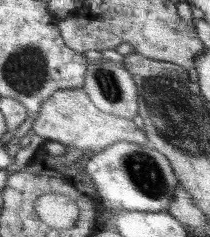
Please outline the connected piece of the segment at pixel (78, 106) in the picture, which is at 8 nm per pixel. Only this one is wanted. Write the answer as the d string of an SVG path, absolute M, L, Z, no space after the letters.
M83 87L58 90L47 98L41 104L31 130L44 140L70 145L92 154L119 140L127 140L145 147L150 146L144 129L135 125L132 119L108 114L96 108Z

